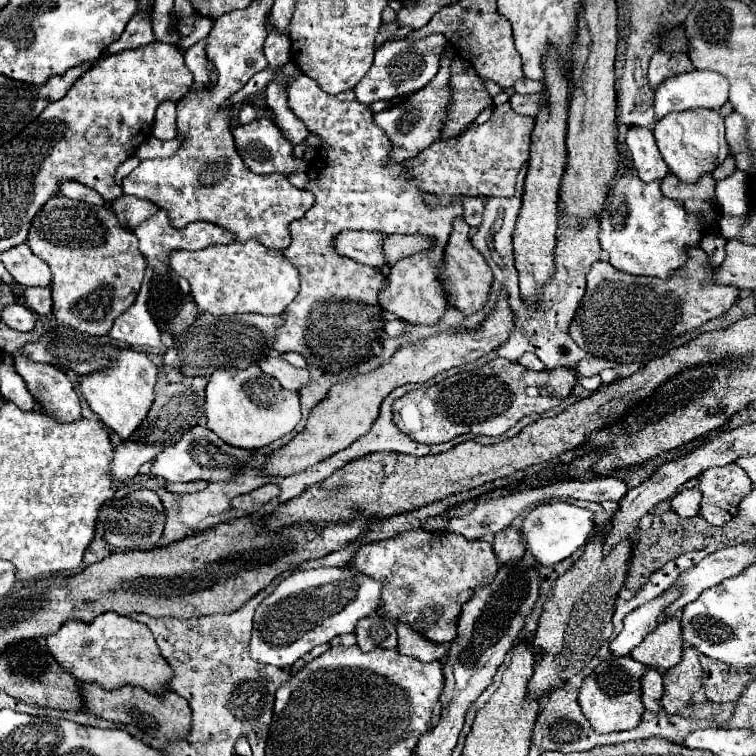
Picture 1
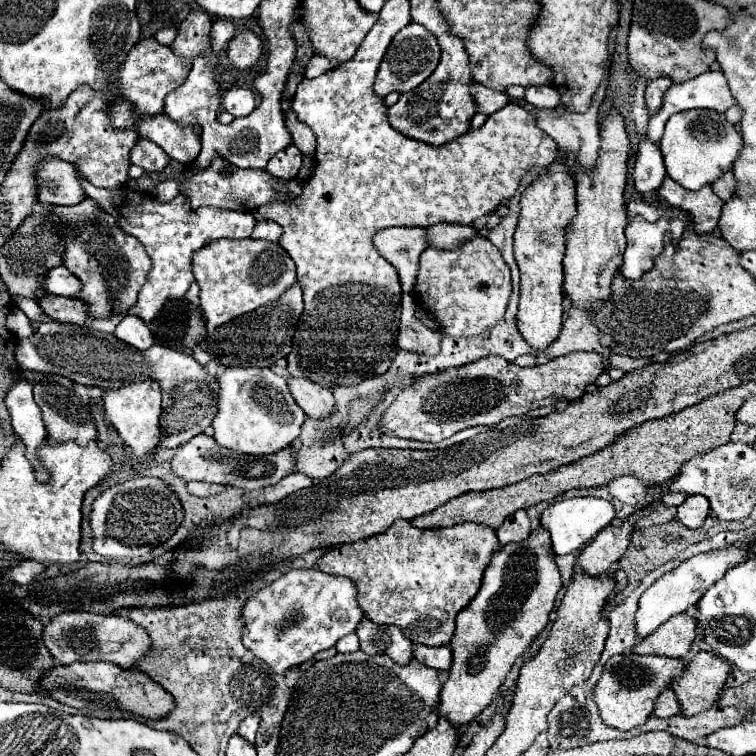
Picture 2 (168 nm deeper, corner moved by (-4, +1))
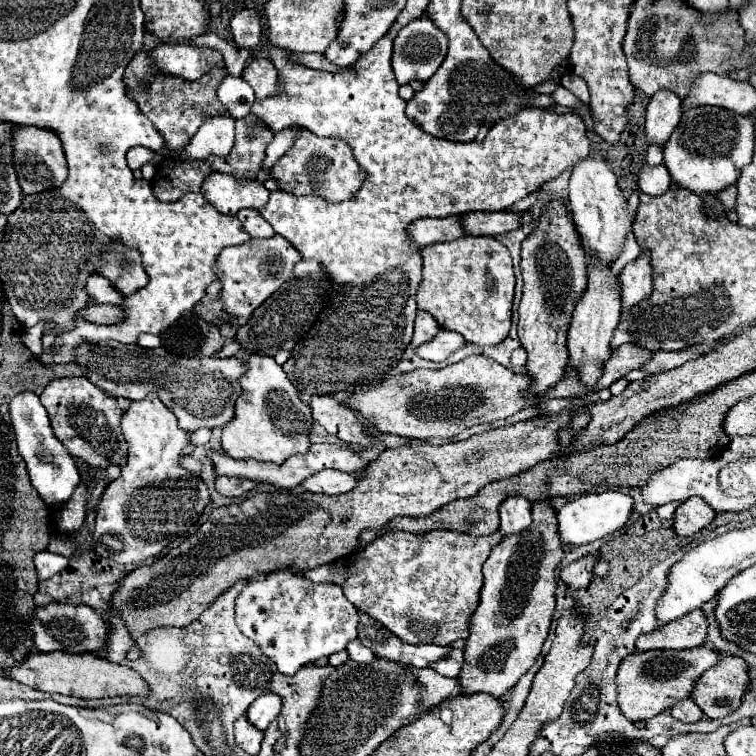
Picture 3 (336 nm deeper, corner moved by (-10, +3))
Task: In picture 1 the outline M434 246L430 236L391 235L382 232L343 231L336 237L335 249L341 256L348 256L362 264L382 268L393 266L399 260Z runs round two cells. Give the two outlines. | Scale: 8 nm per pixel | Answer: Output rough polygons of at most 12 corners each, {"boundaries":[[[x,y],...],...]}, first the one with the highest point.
{"boundaries":[[[343,231],[341,256],[382,268],[389,266],[384,233]],[[386,236],[385,259],[393,266],[399,260],[434,246],[430,236]]]}

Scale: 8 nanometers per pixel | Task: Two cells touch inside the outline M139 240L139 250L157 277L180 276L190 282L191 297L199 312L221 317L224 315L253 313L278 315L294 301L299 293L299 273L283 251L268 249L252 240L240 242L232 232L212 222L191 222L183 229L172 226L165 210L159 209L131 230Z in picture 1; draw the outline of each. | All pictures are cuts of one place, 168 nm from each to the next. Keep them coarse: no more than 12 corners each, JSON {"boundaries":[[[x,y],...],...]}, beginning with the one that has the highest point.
{"boundaries":[[[159,209],[131,230],[157,277],[172,276],[169,256],[234,243],[212,222],[172,226]],[[252,240],[177,250],[199,312],[278,315],[299,293],[283,251]]]}

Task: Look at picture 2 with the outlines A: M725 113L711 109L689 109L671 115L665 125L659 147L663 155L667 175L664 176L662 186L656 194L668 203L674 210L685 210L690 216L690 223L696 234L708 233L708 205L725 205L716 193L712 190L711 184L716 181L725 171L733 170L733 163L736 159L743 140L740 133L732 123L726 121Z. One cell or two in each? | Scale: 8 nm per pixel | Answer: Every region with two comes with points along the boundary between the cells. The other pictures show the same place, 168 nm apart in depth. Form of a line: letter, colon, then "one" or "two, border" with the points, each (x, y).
A: two, border (667, 173), (682, 186), (691, 190), (696, 190), (704, 184), (710, 184)

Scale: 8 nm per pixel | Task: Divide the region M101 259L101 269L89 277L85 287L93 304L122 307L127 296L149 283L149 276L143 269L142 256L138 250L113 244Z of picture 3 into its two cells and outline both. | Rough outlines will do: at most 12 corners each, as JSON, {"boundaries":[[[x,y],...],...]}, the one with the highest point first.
{"boundaries":[[[113,244],[99,275],[122,295],[149,283],[138,250]],[[99,273],[85,291],[93,304],[122,307],[127,298]]]}

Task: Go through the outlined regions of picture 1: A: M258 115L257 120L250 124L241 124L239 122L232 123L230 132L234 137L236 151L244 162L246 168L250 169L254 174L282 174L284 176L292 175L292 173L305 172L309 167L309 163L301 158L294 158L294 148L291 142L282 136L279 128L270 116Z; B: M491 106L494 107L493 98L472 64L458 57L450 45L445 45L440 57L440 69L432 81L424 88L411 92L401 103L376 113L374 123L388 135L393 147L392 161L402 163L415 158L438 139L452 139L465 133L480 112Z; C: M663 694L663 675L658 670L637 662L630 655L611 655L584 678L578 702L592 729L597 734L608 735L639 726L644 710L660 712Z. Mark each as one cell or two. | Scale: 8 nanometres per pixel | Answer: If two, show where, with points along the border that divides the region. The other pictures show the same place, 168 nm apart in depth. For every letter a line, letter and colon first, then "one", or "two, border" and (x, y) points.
A: one
B: two, border (457, 57), (449, 66), (449, 100), (444, 123), (440, 129), (441, 138)
C: two, border (649, 668), (640, 680), (640, 700), (645, 709)

